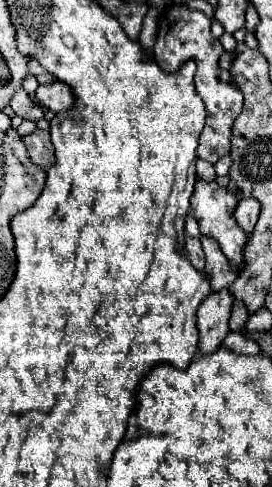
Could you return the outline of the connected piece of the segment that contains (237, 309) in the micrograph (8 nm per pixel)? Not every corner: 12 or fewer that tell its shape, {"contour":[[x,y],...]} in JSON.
{"contour":[[232,303],[230,329],[242,331],[248,311],[242,303]]}

